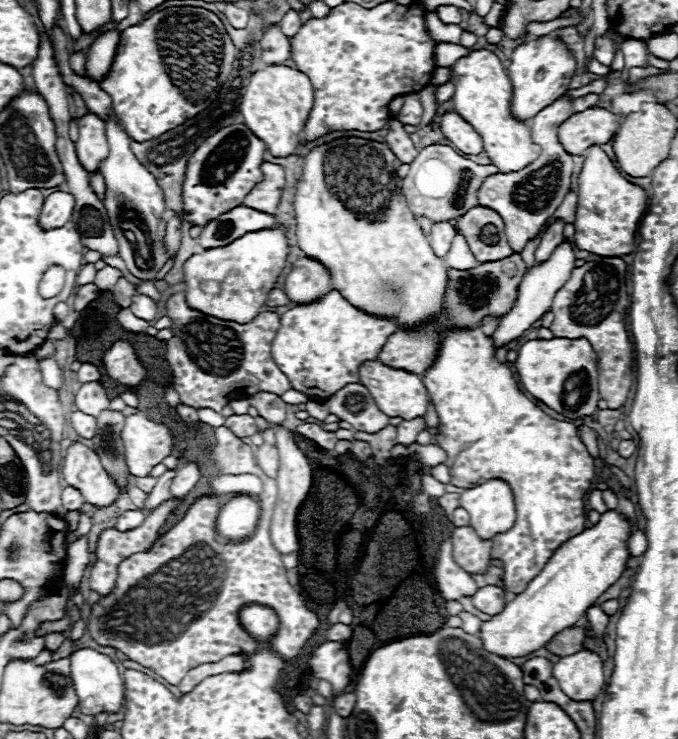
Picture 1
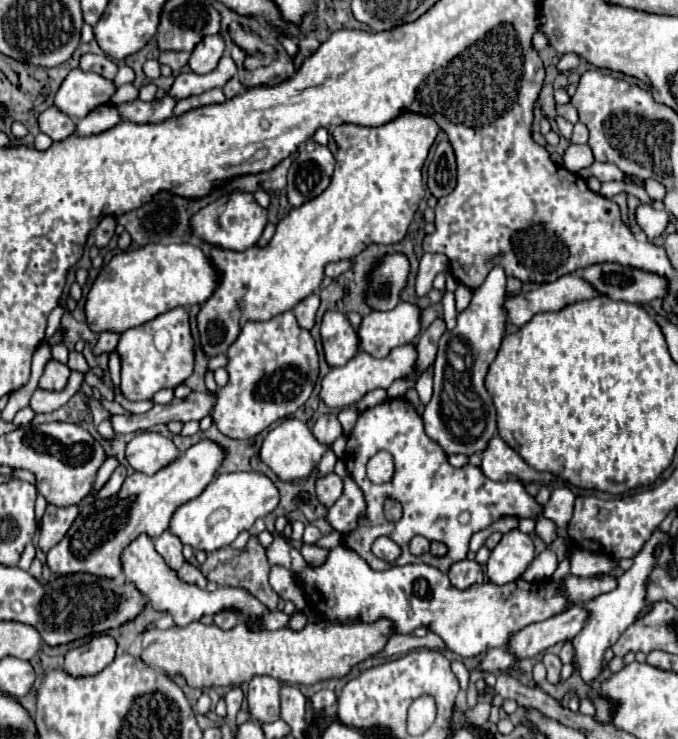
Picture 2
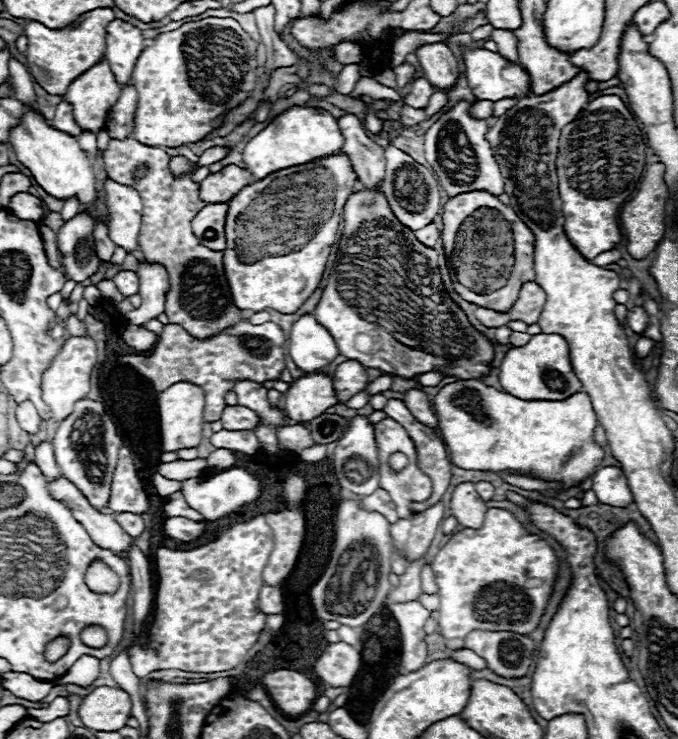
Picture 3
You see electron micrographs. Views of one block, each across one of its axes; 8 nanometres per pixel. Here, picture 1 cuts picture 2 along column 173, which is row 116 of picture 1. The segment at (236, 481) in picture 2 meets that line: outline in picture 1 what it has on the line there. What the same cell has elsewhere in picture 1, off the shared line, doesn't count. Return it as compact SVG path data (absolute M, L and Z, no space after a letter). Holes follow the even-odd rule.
M540 36L536 40L526 40L518 44L512 52L508 66L508 76L514 88L512 114L520 120L534 118L542 108L550 106L558 96L562 96L568 90L568 82L574 74L576 74L574 52L562 38Z

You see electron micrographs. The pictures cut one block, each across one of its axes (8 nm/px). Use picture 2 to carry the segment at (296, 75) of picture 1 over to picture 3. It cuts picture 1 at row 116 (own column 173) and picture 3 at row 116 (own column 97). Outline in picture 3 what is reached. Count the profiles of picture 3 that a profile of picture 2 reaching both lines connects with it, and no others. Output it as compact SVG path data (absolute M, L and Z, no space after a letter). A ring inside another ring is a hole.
M290 108L278 118L274 118L258 136L254 136L244 148L246 168L252 172L256 180L266 178L270 172L306 164L318 158L328 158L332 154L340 154L344 144L344 136L338 128L338 122L332 114L318 108Z

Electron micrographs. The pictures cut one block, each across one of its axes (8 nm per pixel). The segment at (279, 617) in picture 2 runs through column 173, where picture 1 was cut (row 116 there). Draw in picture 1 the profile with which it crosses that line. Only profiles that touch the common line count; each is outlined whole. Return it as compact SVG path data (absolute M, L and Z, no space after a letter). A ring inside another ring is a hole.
M592 106L572 114L558 128L558 140L570 154L584 154L592 144L606 144L620 124L618 118L606 108Z

